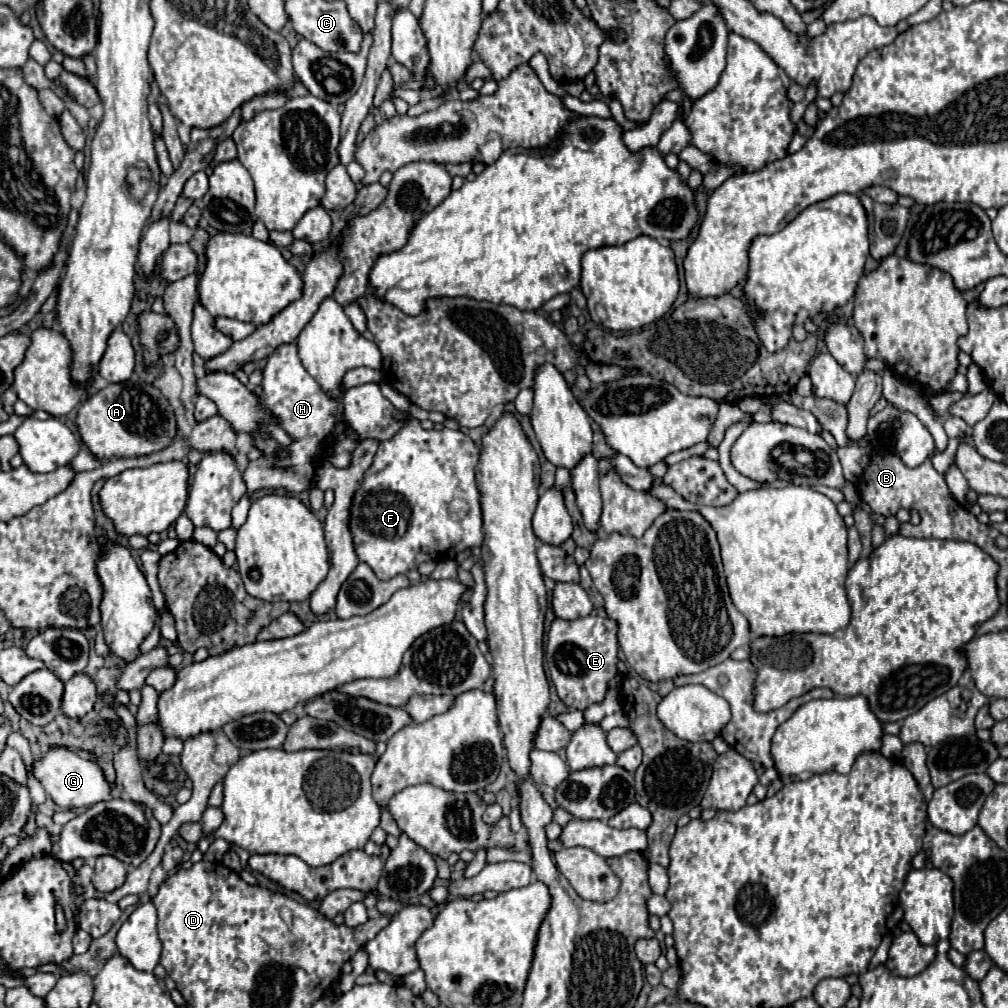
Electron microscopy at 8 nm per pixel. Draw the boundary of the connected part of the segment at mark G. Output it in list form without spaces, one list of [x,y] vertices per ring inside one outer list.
[[[50,748],[40,754],[38,760],[32,760],[32,774],[44,786],[46,794],[60,808],[86,808],[94,806],[102,800],[110,800],[110,786],[100,770],[100,766],[92,760],[80,758],[68,748]]]

